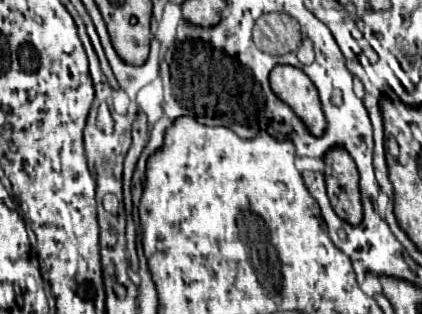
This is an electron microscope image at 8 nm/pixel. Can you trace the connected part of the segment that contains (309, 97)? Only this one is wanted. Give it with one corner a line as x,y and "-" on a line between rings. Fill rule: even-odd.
276,66
270,72
270,86
274,94
294,110
312,136
324,134
326,116
320,106
318,90
300,68

